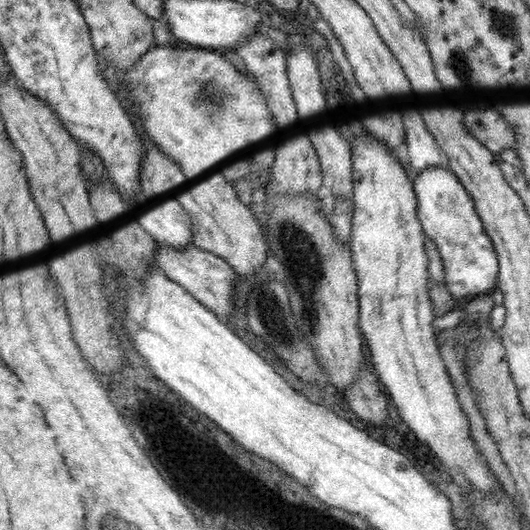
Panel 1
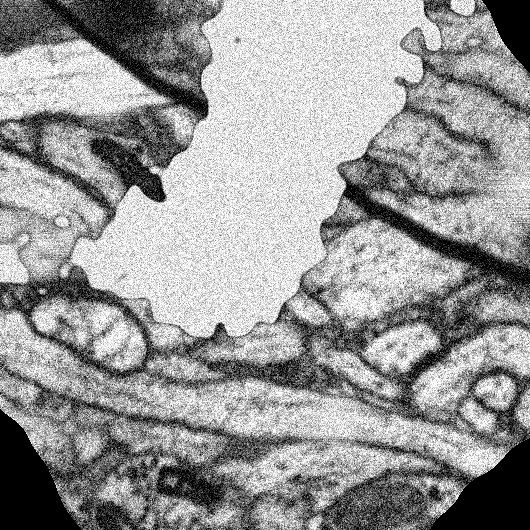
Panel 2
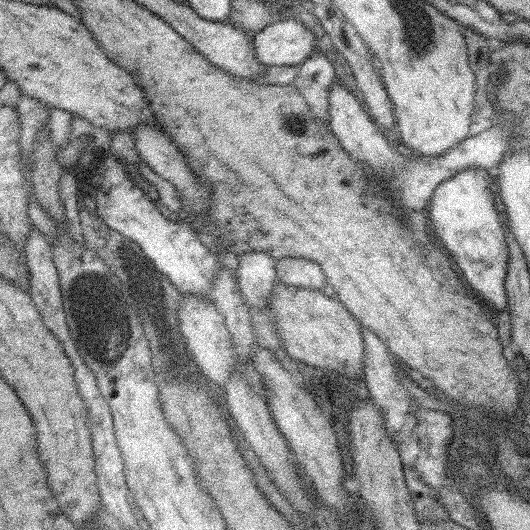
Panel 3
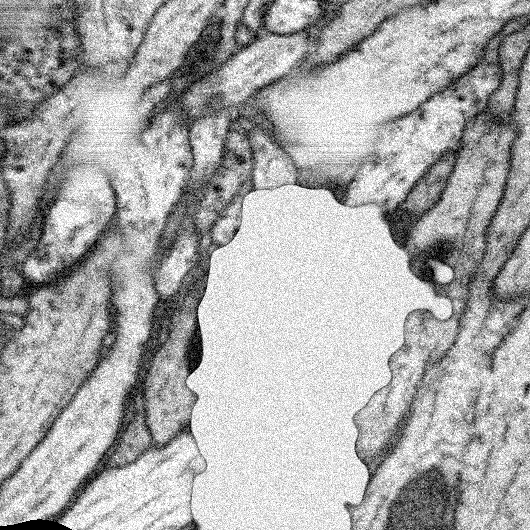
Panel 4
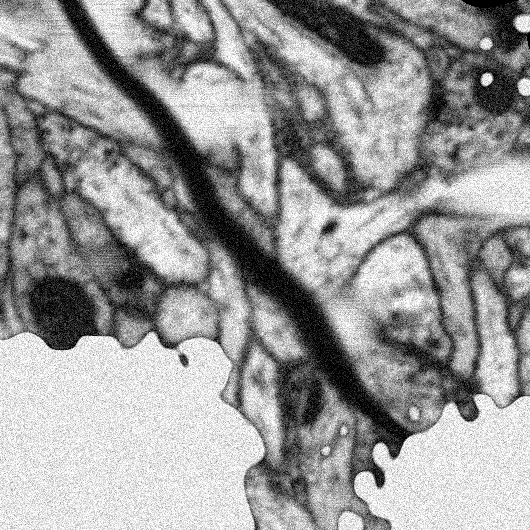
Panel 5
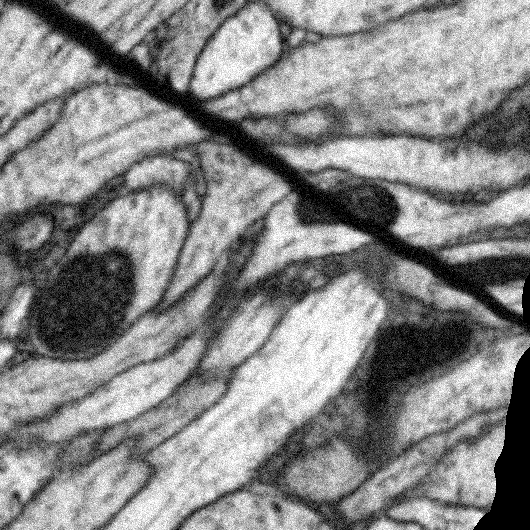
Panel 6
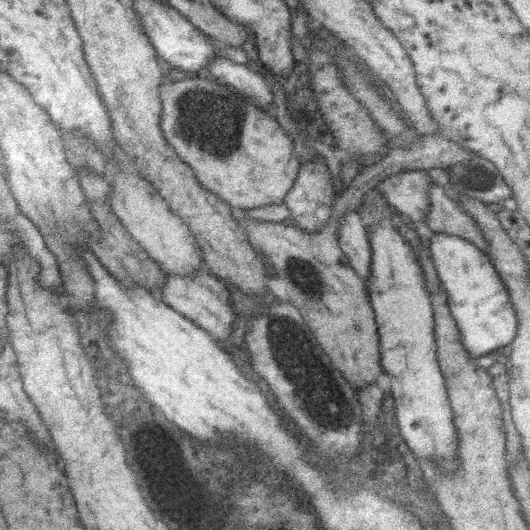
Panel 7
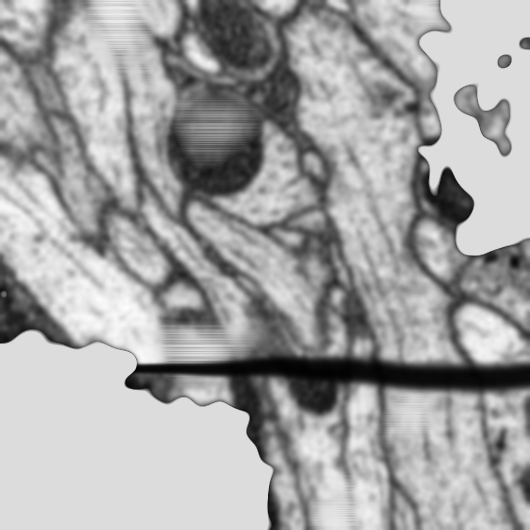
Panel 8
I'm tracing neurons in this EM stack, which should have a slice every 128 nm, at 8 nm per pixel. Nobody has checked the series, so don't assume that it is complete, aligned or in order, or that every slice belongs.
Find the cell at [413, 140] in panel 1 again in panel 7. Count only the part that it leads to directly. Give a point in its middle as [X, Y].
[445, 216]

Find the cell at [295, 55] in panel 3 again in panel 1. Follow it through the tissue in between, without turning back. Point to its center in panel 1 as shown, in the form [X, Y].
[204, 22]

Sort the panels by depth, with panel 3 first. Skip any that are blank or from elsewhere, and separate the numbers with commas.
3, 5, 4, 2, 1, 7, 6, 8

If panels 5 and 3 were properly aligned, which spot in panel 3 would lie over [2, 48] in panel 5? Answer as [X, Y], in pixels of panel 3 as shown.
[24, 48]

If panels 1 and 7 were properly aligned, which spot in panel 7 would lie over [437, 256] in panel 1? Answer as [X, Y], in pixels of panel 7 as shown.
[448, 304]

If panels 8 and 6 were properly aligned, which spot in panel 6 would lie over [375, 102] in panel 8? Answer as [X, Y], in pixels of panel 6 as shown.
[66, 132]

